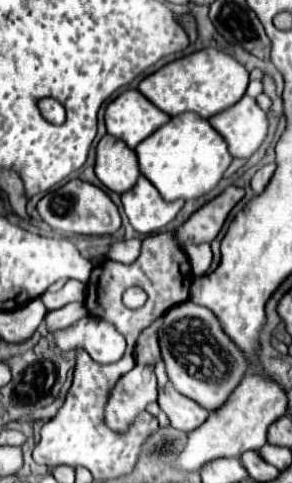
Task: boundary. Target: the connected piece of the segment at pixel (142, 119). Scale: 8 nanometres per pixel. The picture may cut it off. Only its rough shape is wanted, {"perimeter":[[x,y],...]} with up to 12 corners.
{"perimeter":[[128,89],[106,107],[108,133],[134,149],[170,115]]}

